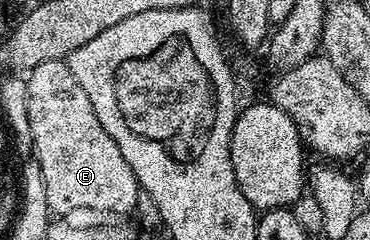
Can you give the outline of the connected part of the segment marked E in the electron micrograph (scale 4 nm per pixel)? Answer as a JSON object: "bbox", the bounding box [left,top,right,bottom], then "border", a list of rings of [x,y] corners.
{"bbox":[26,60,140,214],"border":[[[66,60],[41,62],[41,66],[30,69],[26,81],[33,160],[40,166],[50,211],[57,214],[75,212],[78,208],[92,208],[95,212],[134,213],[140,189],[137,178],[129,162],[125,162],[125,154],[121,154],[117,142],[113,142],[113,138],[105,134],[105,126],[97,122],[93,102],[89,102],[89,94],[85,94],[81,86],[77,86],[77,78],[73,78]]]}

